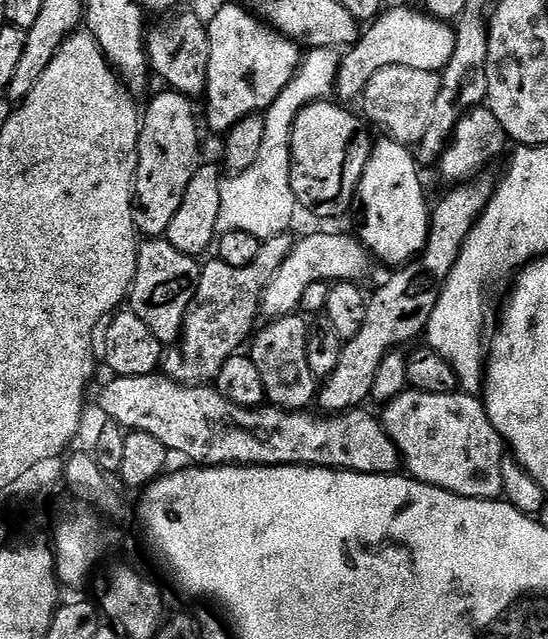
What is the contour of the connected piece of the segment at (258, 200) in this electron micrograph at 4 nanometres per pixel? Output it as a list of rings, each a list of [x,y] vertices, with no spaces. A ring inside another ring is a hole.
[[[312,49],[300,61],[297,74],[264,113],[265,133],[260,153],[248,170],[234,173],[220,181],[221,207],[217,216],[217,234],[247,233],[260,241],[284,235],[298,213],[298,200],[291,184],[291,132],[295,118],[305,106],[328,100],[336,91],[340,53],[334,49]]]

